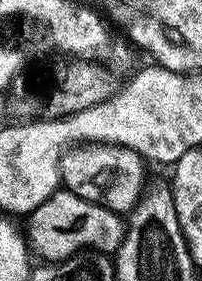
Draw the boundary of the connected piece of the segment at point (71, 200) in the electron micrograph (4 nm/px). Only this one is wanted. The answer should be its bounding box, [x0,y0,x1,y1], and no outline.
[24,190,126,262]

